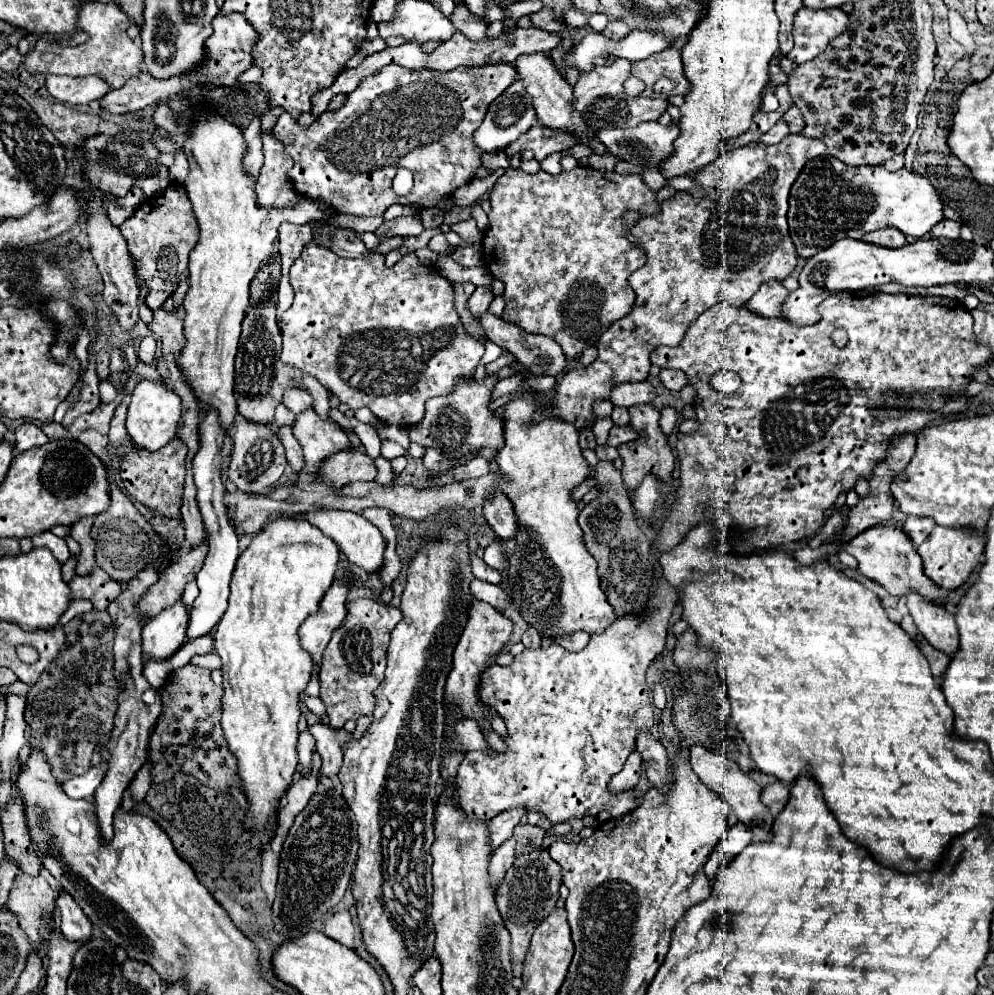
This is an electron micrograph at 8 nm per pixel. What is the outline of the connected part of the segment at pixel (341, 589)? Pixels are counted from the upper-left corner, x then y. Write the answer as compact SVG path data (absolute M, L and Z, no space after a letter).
M336 580L322 598L318 612L308 616L298 630L300 646L310 654L316 666L322 664L322 654L330 642L330 636L346 616L348 588L350 586L344 580Z

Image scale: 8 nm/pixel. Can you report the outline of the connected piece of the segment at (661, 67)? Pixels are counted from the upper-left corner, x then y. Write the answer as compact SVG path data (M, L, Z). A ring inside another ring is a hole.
M674 44L672 48L656 54L656 56L650 56L648 60L642 60L642 62L636 62L636 68L632 70L632 74L636 78L640 78L646 88L640 96L644 98L663 98L668 99L672 95L686 96L692 88L692 84L688 82L688 78L684 76L684 66L682 66L682 58L680 58L680 48ZM660 76L668 76L672 80L676 80L676 88L674 88L670 94L657 94L652 90L654 82L660 78Z

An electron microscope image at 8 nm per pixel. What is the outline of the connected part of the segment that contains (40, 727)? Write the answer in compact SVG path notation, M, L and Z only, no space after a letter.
M108 610L78 614L64 624L64 632L64 648L30 688L24 712L24 718L32 728L30 746L40 748L46 754L52 772L60 782L80 776L92 766L98 740L114 728L118 694L122 692L122 684L114 676L114 626Z

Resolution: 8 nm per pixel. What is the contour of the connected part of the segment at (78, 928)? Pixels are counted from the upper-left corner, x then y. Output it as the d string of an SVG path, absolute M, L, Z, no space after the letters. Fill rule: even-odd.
M62 890L60 896L56 898L56 906L62 914L60 930L68 940L80 942L92 936L92 922L88 920L88 916L82 912L82 908L72 900L72 896L66 890Z

